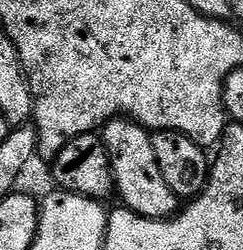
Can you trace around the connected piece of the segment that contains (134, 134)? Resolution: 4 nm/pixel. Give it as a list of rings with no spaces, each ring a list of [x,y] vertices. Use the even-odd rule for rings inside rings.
[[[124,116],[108,121],[102,126],[101,136],[105,151],[109,155],[111,174],[115,180],[115,193],[120,197],[122,208],[136,213],[138,217],[158,217],[166,219],[178,214],[181,209],[181,198],[173,195],[169,183],[157,167],[157,154],[153,152],[152,134],[144,129],[138,121]]]

